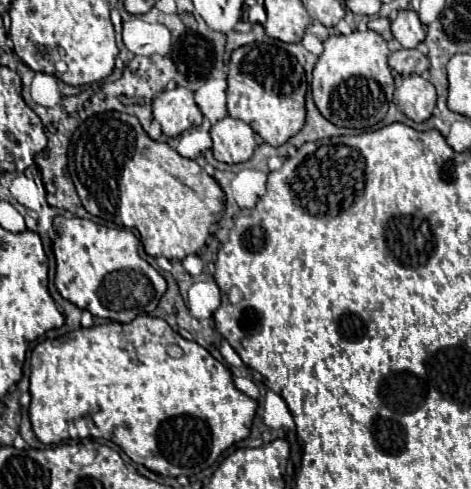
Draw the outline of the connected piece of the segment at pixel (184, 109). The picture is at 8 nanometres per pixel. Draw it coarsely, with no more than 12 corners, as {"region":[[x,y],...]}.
{"region":[[181,86],[153,100],[165,136],[203,122],[193,92]]}

